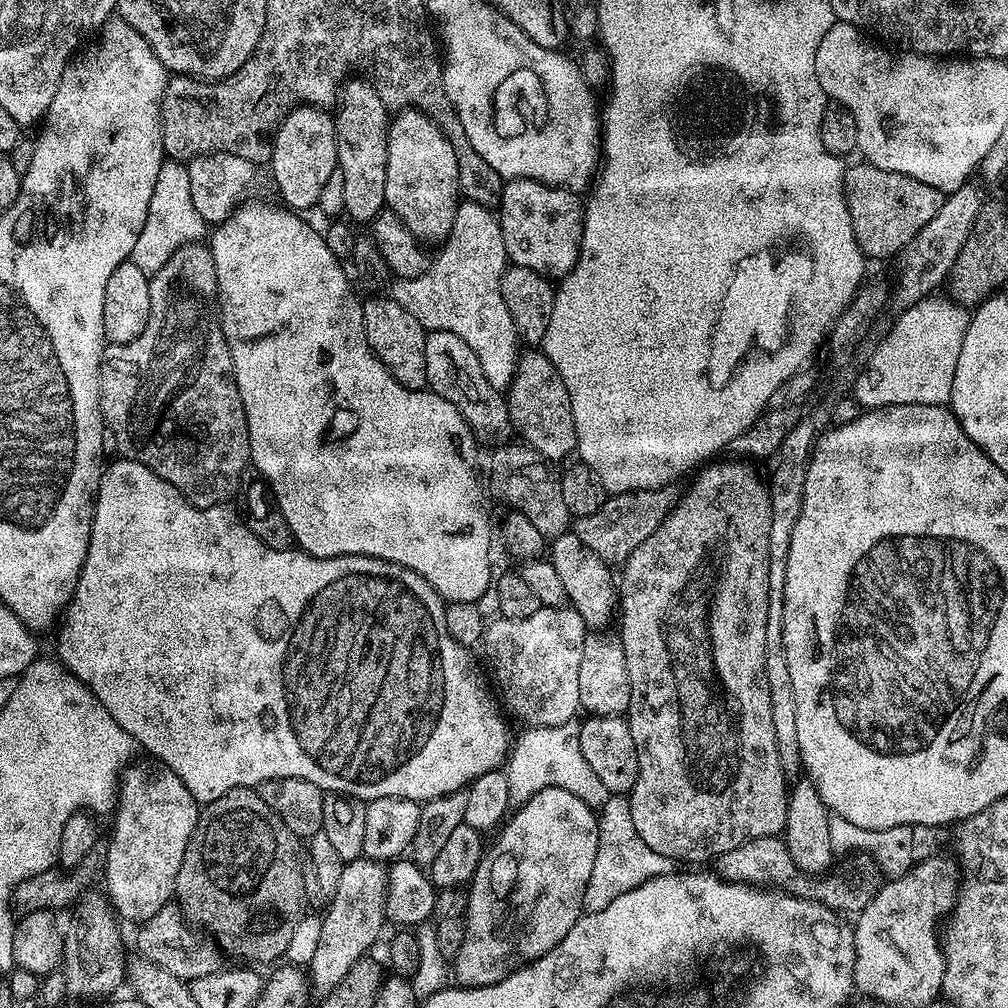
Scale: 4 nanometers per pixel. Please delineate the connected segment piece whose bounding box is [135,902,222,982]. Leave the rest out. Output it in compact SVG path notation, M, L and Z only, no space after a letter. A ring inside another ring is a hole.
M169 902L166 906L162 906L162 910L158 910L158 914L154 914L154 918L143 921L139 928L140 933L136 936L137 949L135 951L139 955L145 956L150 962L158 962L158 966L162 966L162 970L170 970L170 974L174 974L179 980L190 982L194 978L202 978L211 972L221 971L221 949L218 947L217 941L215 939L207 940L200 933L203 931L193 927L181 912L179 903Z

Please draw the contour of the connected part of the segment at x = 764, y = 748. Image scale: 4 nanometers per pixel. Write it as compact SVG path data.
M740 458L732 459L736 460L717 459L715 462L705 463L691 477L691 479L693 478L692 485L685 492L682 492L676 504L673 505L671 512L668 513L668 517L658 526L658 530L654 530L654 534L650 534L634 550L634 554L630 554L630 558L624 561L622 565L624 577L619 577L618 580L618 624L620 620L620 636L618 635L618 642L626 654L626 674L630 674L630 706L626 713L626 719L628 721L628 729L630 730L630 738L634 738L634 746L638 750L638 782L634 785L630 795L627 797L630 813L634 820L636 831L643 842L646 842L646 845L650 846L651 850L655 850L657 854L664 854L666 858L673 862L685 860L688 863L685 865L688 866L703 865L700 864L703 860L708 860L708 862L715 861L717 856L721 856L726 850L734 850L734 846L738 846L744 840L753 840L754 838L762 838L763 836L780 836L786 826L786 814L788 813L788 793L790 790L786 784L784 786L786 775L782 770L782 766L779 765L777 743L774 738L773 715L770 708L770 690L767 689L767 678L764 673L764 667L766 666L767 591L770 590L771 498L769 496L769 485L766 483L764 476L760 477L748 465L751 463L745 462Z

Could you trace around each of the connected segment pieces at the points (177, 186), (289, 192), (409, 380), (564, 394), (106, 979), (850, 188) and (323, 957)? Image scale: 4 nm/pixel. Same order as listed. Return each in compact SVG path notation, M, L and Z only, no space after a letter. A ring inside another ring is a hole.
M166 158L158 170L158 182L154 182L154 194L146 210L146 226L134 242L130 259L138 270L146 273L157 272L174 258L174 250L182 250L187 244L199 244L205 239L206 225L202 214L198 214L194 201L190 199L190 174L187 163Z
M301 106L289 112L284 123L276 132L272 141L270 169L276 179L276 188L280 191L279 199L289 209L304 210L316 206L319 195L326 184L330 172L338 165L336 162L336 125L333 117L323 108Z
M376 294L363 301L362 326L366 326L368 349L403 388L424 390L426 378L426 330L407 310L402 310L391 295Z
M528 350L516 361L516 372L512 375L512 382L506 389L508 402L508 417L512 423L515 435L534 450L538 450L549 462L556 460L567 461L568 455L576 452L576 431L574 430L574 414L570 406L570 394L566 390L566 382L562 382L562 374L558 374L550 358L544 356L543 351Z
M89 890L84 893L83 896L80 897L79 900L76 901L75 904L72 905L70 909L70 915L72 917L69 918L68 924L66 920L66 927L63 929L64 933L64 958L62 961L62 971L64 973L64 977L66 978L66 990L68 991L68 996L74 998L77 996L80 1000L96 1000L99 996L108 996L111 997L113 994L111 992L116 992L121 987L122 989L126 984L126 955L124 956L124 940L120 937L120 928L121 925L118 923L118 917L105 893L103 891L96 892L97 890Z
M867 162L851 165L850 175L846 180L846 195L848 197L848 209L852 219L854 238L860 251L865 257L876 260L884 260L887 256L895 257L908 243L938 214L942 206L945 193L939 192L934 186L926 186L926 182L918 182L918 178L910 178L906 174L898 174L890 170L882 170L878 166Z
M367 858L347 861L342 870L342 878L338 878L338 886L332 893L328 904L328 913L322 916L322 935L318 941L318 946L314 953L314 958L306 965L307 975L310 977L310 984L313 989L316 988L320 994L326 994L346 978L346 970L354 966L362 957L369 955L376 944L376 939L380 936L380 931L386 925L384 915L384 898L387 888L387 873L383 863Z

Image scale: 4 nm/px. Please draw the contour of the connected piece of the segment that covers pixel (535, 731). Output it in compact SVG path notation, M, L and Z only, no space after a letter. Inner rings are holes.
M569 722L550 726L549 728L529 727L520 737L515 737L506 757L506 775L510 794L509 805L525 804L534 794L547 788L570 790L574 798L582 798L586 806L599 810L607 802L610 793L594 770L590 770L590 762L582 758L580 745L580 724Z

